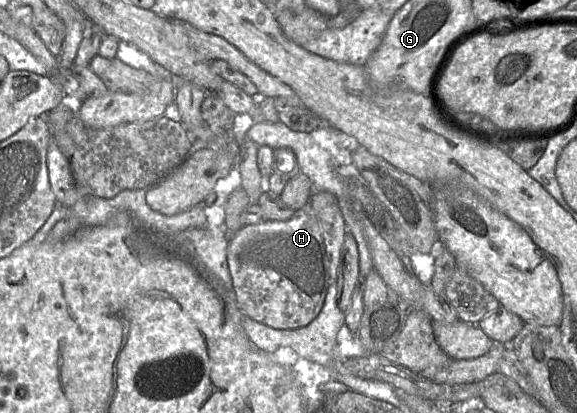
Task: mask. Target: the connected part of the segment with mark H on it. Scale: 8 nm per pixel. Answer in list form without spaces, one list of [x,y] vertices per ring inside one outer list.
[[[310,202],[286,221],[243,226],[230,239],[227,261],[238,308],[259,323],[275,329],[297,329],[313,321],[323,307],[330,284],[330,261]]]

